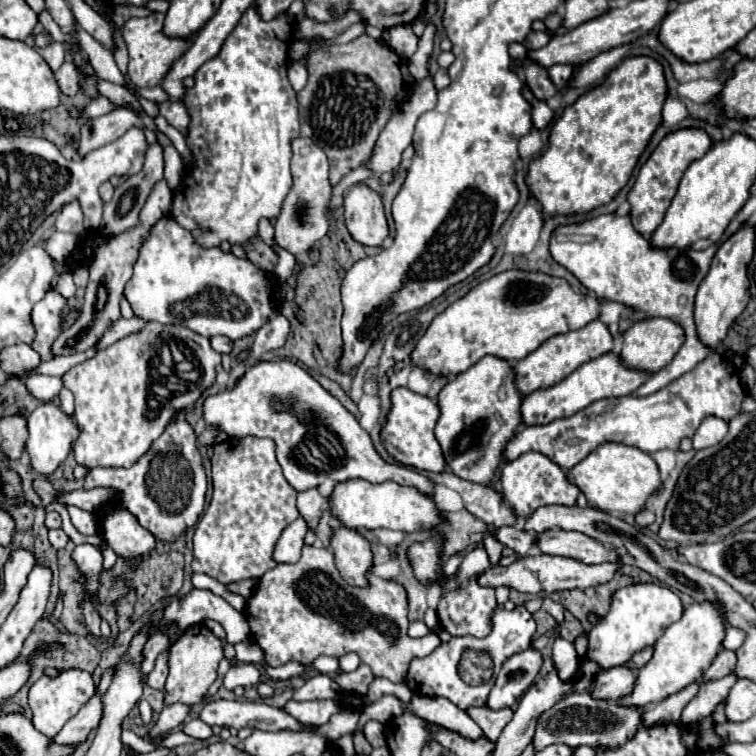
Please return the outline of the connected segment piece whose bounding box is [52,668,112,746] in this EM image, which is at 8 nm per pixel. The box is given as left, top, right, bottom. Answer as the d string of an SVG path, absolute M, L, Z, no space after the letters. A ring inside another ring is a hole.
M112 668L102 674L102 682L98 686L98 692L92 696L92 700L72 718L64 724L64 728L52 738L54 744L68 744L68 746L80 746L88 734L98 726L100 712L102 712L102 696L112 680Z

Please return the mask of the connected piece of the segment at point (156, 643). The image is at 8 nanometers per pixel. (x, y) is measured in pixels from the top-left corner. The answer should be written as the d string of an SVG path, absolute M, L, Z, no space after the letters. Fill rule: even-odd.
M156 632L156 634L150 636L150 640L148 640L146 648L144 648L144 662L142 662L142 672L144 672L144 676L148 676L148 672L154 668L156 656L158 656L162 650L166 650L168 646L170 646L170 638L168 638L166 634Z

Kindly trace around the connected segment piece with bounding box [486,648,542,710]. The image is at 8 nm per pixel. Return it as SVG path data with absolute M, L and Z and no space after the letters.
M528 648L526 652L518 652L510 656L510 660L502 664L496 676L496 682L490 690L490 696L486 702L488 708L500 710L516 704L518 698L534 682L536 674L540 672L540 666L542 666L542 658L540 658L540 652L534 648Z

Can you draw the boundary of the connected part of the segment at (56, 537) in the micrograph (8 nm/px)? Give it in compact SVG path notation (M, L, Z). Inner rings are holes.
M62 528L50 530L50 532L48 532L48 538L50 538L50 544L52 544L56 550L60 550L60 548L64 548L64 546L68 544L68 536L66 536L66 532L64 532Z

